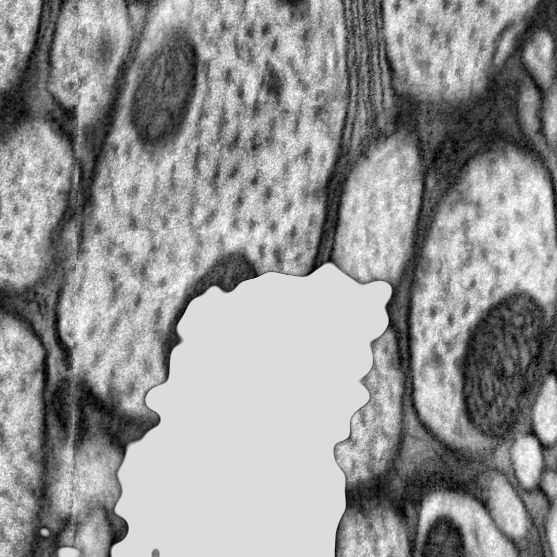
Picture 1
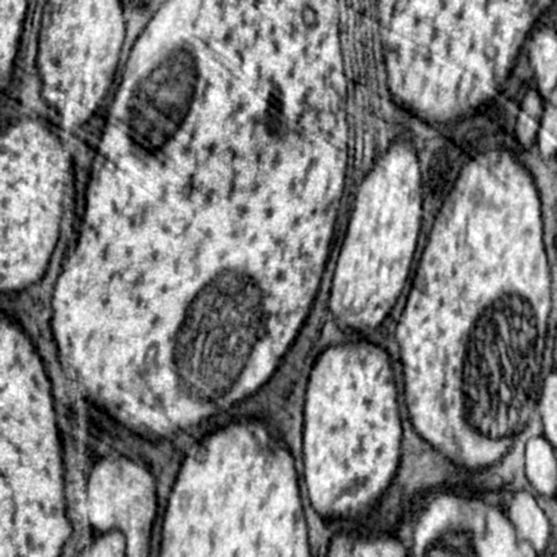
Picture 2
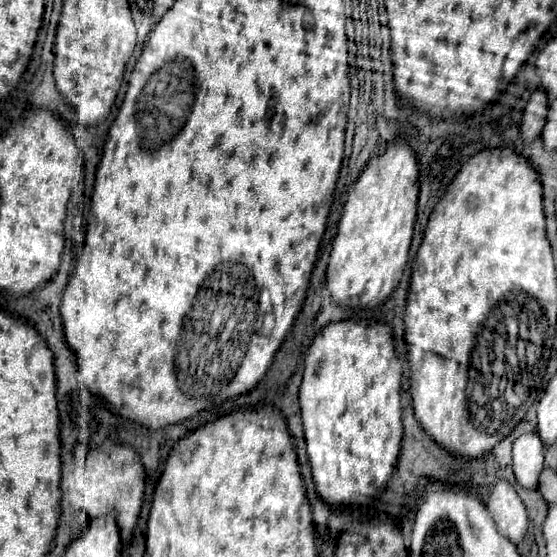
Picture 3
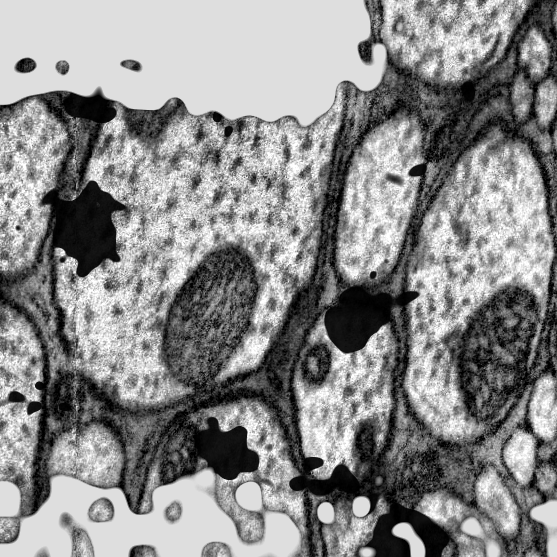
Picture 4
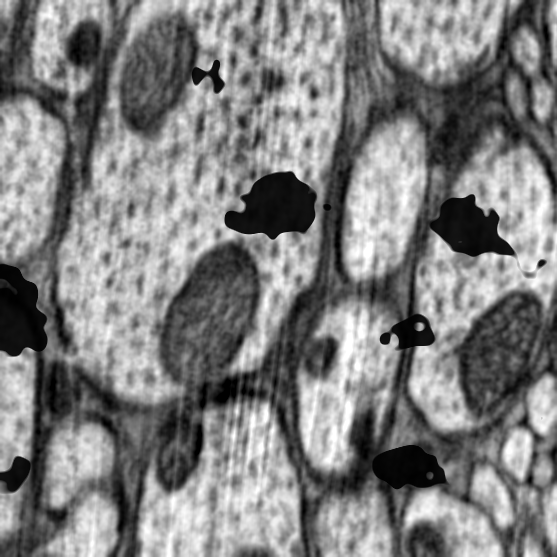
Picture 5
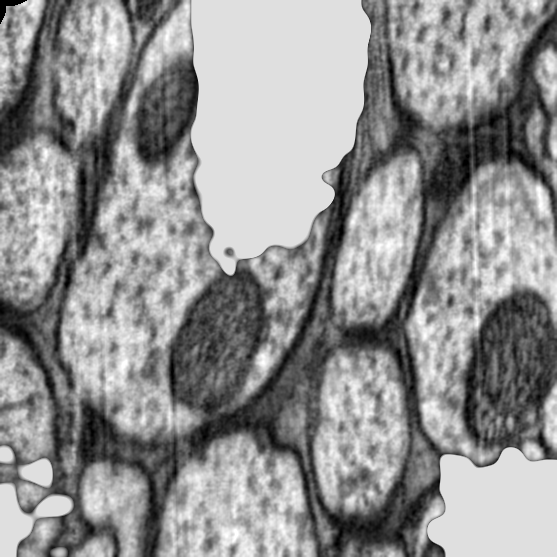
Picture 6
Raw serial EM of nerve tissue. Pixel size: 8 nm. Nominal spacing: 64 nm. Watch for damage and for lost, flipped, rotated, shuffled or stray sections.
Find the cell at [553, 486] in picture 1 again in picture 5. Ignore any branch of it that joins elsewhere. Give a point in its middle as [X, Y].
[544, 469]

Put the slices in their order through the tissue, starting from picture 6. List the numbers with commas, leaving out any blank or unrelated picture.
6, 2, 3, 1, 4, 5

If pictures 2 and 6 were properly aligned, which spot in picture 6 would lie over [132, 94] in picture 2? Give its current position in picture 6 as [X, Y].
[138, 100]

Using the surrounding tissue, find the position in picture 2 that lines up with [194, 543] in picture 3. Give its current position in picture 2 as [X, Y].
[206, 550]

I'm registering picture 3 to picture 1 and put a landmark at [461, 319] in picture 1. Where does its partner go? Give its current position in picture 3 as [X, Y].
[461, 317]

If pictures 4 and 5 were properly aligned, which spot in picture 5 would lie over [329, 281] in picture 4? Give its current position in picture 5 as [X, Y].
[335, 283]

